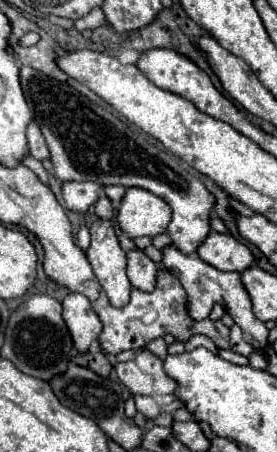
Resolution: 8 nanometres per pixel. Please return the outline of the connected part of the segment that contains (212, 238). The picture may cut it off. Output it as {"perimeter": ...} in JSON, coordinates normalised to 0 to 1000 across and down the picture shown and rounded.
{"perimeter":[[[765,513],[715,549],[715,566],[758,588],[816,602],[881,602],[917,584],[903,549],[830,518]]]}

